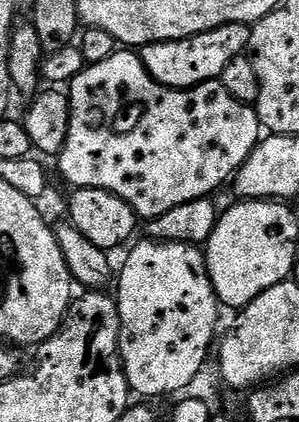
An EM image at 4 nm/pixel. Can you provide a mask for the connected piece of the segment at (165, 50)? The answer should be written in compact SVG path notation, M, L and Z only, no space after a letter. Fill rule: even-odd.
M235 22L210 32L202 32L198 36L190 36L182 40L155 42L149 46L139 47L138 53L142 64L146 64L146 72L158 84L168 86L172 90L191 90L204 82L215 82L230 64L230 60L241 57L248 49L251 29L243 22Z

